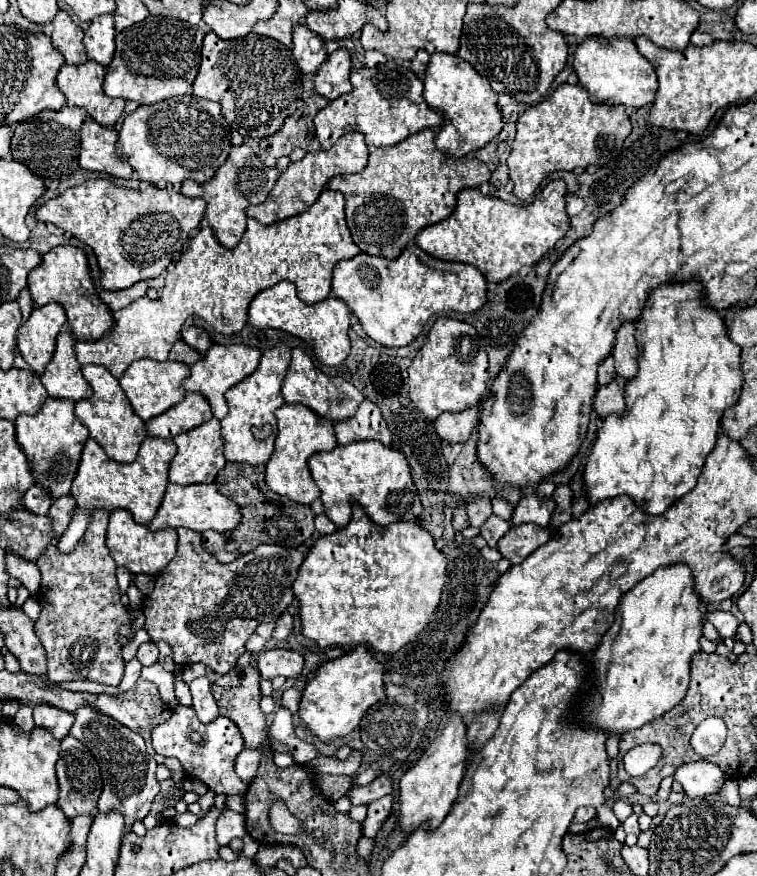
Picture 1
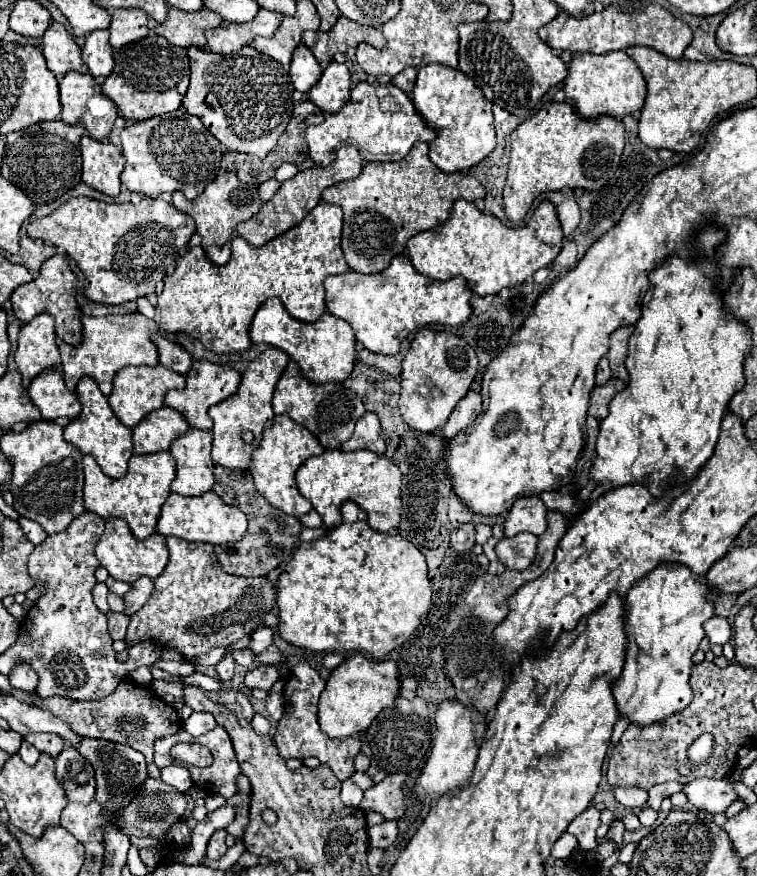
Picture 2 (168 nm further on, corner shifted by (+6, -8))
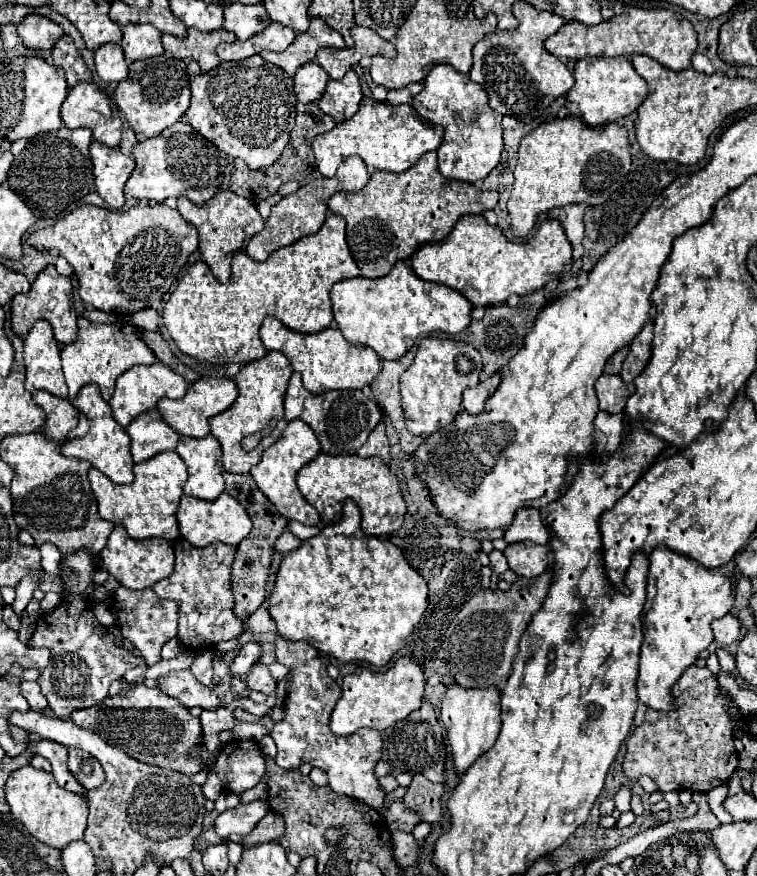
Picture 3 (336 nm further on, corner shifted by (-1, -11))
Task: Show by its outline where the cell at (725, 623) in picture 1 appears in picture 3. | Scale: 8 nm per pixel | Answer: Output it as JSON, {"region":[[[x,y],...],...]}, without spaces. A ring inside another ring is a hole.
{"region":[[[726,614],[724,618],[712,622],[712,630],[714,630],[714,640],[720,646],[730,646],[740,638],[740,620],[734,618],[732,614]]]}

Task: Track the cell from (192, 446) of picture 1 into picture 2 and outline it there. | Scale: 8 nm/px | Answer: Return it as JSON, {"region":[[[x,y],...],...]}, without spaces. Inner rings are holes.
{"region":[[[189,429],[189,433],[177,437],[171,443],[171,455],[177,461],[175,479],[171,491],[179,495],[203,495],[213,483],[213,461],[211,461],[211,431]]]}

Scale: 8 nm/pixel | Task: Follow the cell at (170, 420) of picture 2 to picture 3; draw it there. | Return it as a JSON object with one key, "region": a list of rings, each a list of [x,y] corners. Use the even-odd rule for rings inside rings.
{"region":[[[148,410],[134,418],[126,432],[130,436],[130,454],[134,462],[144,462],[162,450],[174,450],[180,440],[178,432],[168,428],[156,410]]]}

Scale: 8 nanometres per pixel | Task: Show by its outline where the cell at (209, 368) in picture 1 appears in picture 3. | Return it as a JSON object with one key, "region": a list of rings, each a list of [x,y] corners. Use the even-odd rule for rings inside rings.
{"region":[[[200,378],[194,384],[190,384],[188,392],[184,398],[178,400],[170,400],[164,398],[158,402],[158,412],[162,414],[162,418],[166,420],[166,424],[170,428],[174,428],[180,436],[190,436],[190,438],[204,438],[210,434],[210,426],[208,426],[208,418],[224,412],[226,408],[232,406],[232,402],[236,400],[238,388],[234,384],[234,380],[228,378]]]}

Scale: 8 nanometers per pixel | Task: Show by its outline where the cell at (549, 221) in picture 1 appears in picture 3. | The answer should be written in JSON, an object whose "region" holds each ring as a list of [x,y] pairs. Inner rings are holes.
{"region":[[[462,216],[444,242],[424,244],[410,258],[412,270],[426,282],[444,284],[460,292],[472,306],[494,306],[506,302],[510,294],[526,296],[560,276],[572,262],[572,246],[558,220],[544,220],[538,232],[522,244],[506,240],[498,226],[490,226],[482,216]]]}

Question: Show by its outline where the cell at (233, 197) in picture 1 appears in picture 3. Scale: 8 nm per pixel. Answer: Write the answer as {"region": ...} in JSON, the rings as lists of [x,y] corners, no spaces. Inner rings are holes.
{"region":[[[222,190],[218,192],[212,200],[208,200],[202,206],[192,204],[188,198],[178,198],[176,210],[182,214],[182,218],[192,224],[198,230],[200,238],[200,258],[208,264],[212,274],[216,276],[218,282],[226,282],[230,278],[230,260],[236,252],[244,248],[244,244],[258,234],[264,228],[264,220],[254,204],[250,200],[236,196],[232,190]]]}

